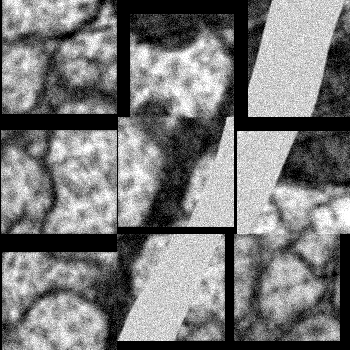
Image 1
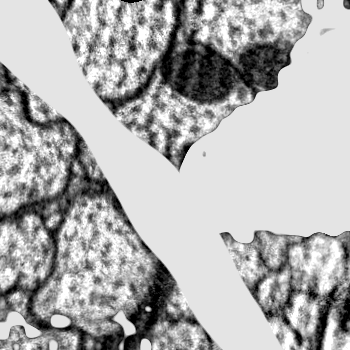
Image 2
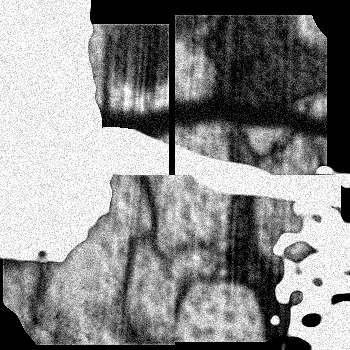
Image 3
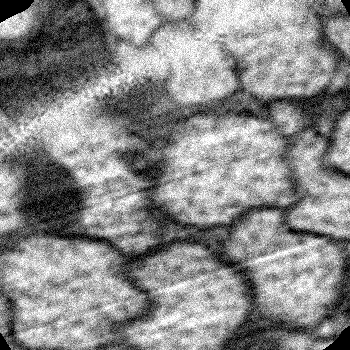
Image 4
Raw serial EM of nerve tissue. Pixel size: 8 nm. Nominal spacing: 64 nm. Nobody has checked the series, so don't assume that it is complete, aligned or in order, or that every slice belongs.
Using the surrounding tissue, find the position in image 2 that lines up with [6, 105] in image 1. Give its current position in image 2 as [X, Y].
[33, 189]

